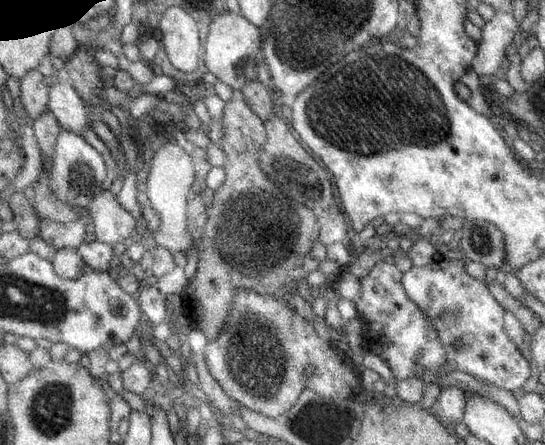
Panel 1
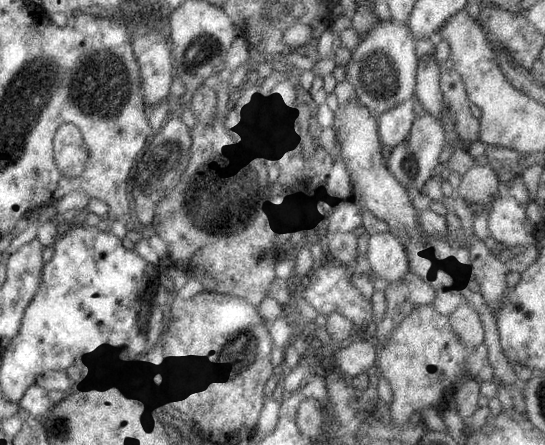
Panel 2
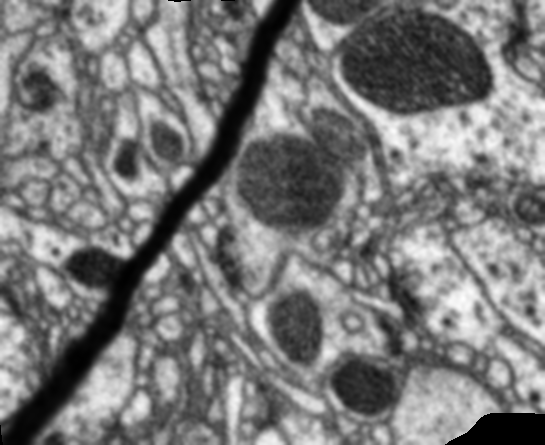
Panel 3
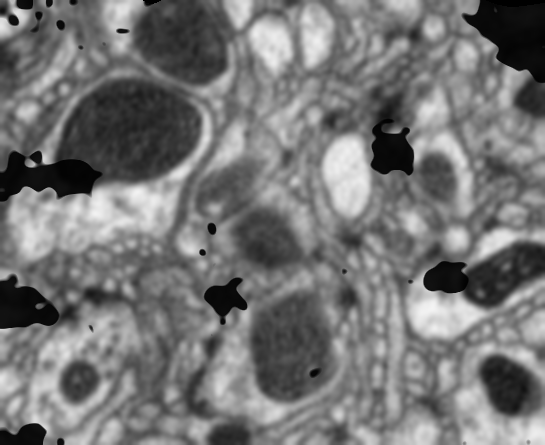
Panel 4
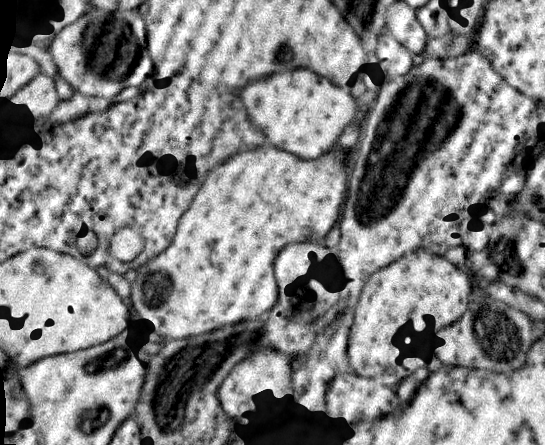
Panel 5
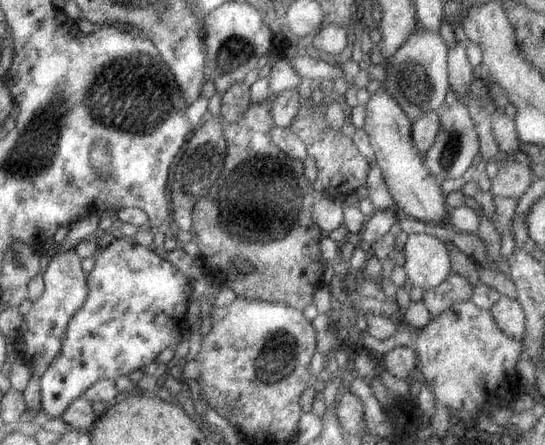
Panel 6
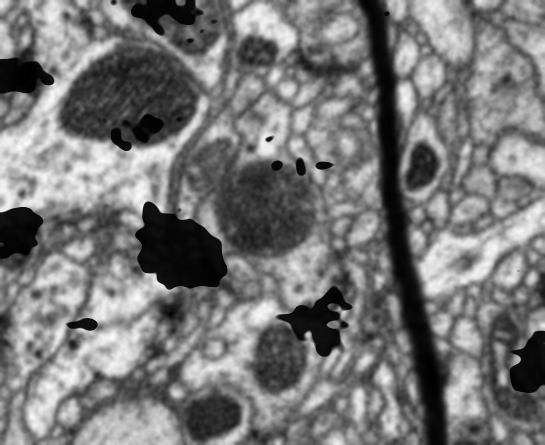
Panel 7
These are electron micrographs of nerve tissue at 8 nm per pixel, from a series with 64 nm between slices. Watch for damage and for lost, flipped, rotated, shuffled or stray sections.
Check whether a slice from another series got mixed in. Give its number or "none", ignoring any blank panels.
5

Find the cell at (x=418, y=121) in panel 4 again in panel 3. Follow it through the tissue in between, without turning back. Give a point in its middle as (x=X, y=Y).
(x=145, y=72)

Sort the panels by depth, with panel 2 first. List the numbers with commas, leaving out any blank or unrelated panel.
2, 6, 7, 3, 1, 4

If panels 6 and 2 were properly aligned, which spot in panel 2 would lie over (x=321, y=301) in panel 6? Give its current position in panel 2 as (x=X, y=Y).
(x=282, y=298)

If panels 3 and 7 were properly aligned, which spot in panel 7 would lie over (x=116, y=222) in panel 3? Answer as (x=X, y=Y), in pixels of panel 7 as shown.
(x=437, y=219)

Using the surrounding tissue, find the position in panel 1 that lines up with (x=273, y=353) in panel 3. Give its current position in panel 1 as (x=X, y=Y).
(x=235, y=398)

